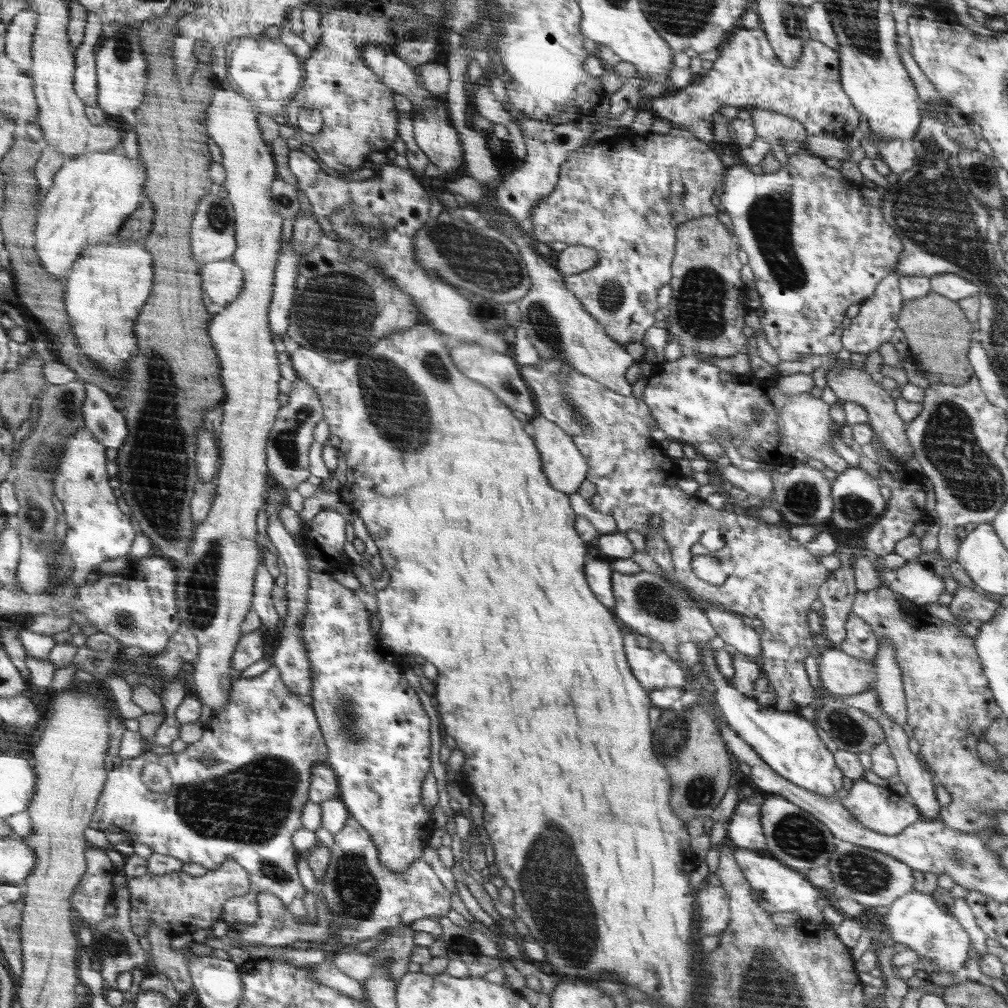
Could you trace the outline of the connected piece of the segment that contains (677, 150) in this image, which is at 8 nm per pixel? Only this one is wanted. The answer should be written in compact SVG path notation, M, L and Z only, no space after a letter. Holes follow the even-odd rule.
M674 128L661 135L652 131L631 134L626 130L624 134L608 136L594 146L576 149L562 163L556 188L544 200L540 200L536 208L532 208L525 226L539 242L560 241L567 245L584 245L598 252L598 265L565 277L567 288L580 300L584 310L588 310L588 314L600 322L604 332L614 342L638 342L644 338L646 330L654 326L654 312L660 308L656 302L658 290L670 283L676 228L696 218L718 216L712 196L716 188L724 184L724 172L726 168L720 156L690 131ZM672 180L682 182L685 188L682 195L671 194Z

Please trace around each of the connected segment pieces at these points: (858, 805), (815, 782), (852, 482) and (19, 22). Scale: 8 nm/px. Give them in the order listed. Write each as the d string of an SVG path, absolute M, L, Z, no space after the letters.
M865 778L853 781L852 788L847 797L841 800L841 803L847 807L852 817L858 819L862 825L888 836L902 833L908 826L915 825L916 822L920 822L920 819L924 818L924 814L916 808L916 805L908 802L908 798L905 798L904 795L890 789L889 785L872 784Z
M700 643L699 648L704 668L714 686L714 705L718 706L720 714L724 716L730 728L736 731L736 735L750 745L782 778L818 796L836 797L835 795L842 788L844 773L836 765L833 753L817 735L816 725L802 717L799 712L762 707L756 698L747 697L737 691L716 666L715 650L708 643Z
M849 467L837 475L836 480L831 482L831 498L834 508L829 521L844 530L858 530L875 525L876 518L887 509L884 498L872 486L872 484L878 484L878 480L872 478L870 474L866 474L859 467Z
M29 6L10 24L6 34L6 54L26 74L35 63L33 45L38 16L35 9Z

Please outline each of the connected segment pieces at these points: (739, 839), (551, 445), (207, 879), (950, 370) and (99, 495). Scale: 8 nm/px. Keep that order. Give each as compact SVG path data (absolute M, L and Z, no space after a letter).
M760 794L739 801L729 818L726 841L737 848L766 850L766 838L760 828L760 806L764 798Z
M540 414L532 418L532 424L551 486L568 495L578 493L588 475L588 466L572 438Z
M228 860L220 868L209 870L202 876L191 876L182 869L165 875L147 872L131 879L128 888L131 893L132 928L138 939L150 938L152 926L162 926L170 936L176 937L214 926L223 918L229 900L244 897L250 892L251 880L243 866L234 860Z
M930 292L927 296L918 298L918 300L904 300L903 309L899 312L899 318L896 322L908 340L911 360L923 377L929 380L930 385L938 383L962 385L975 376L974 367L970 366L970 362L968 362L970 358L966 358L966 354L970 353L972 345L972 336L970 334L972 334L973 324L966 320L962 309L956 304L956 301L940 296L936 292Z
M88 426L82 427L76 435L72 435L68 439L68 448L59 460L55 492L64 505L67 523L70 527L65 544L76 561L76 572L72 582L77 586L86 585L88 576L95 572L96 566L100 566L102 562L108 562L108 560L120 558L120 556L131 556L132 547L134 547L138 536L130 518L118 506L118 496L114 494L114 486L110 484L112 478L108 474L108 462L110 462L108 460L108 446L100 443L98 437L94 435L94 431Z

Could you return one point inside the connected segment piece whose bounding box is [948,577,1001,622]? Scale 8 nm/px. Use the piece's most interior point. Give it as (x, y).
(967, 603)

